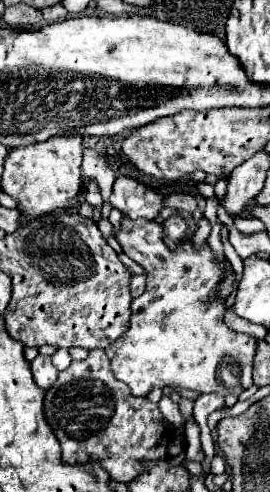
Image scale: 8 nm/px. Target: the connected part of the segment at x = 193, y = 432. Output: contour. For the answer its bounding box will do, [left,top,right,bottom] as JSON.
[186,420,204,464]

